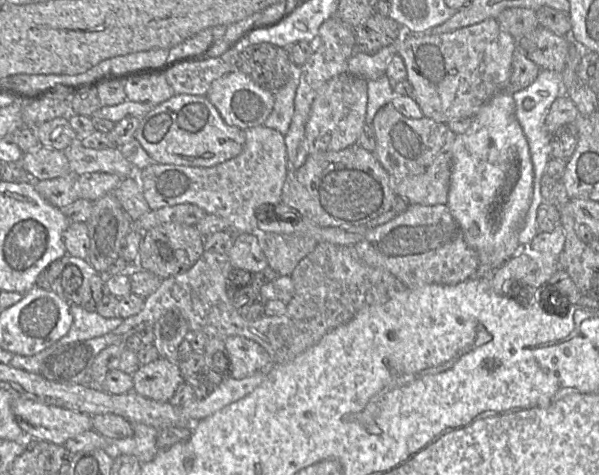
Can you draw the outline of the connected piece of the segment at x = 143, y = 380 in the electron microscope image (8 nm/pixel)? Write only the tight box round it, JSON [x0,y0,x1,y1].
[133,357,185,402]

